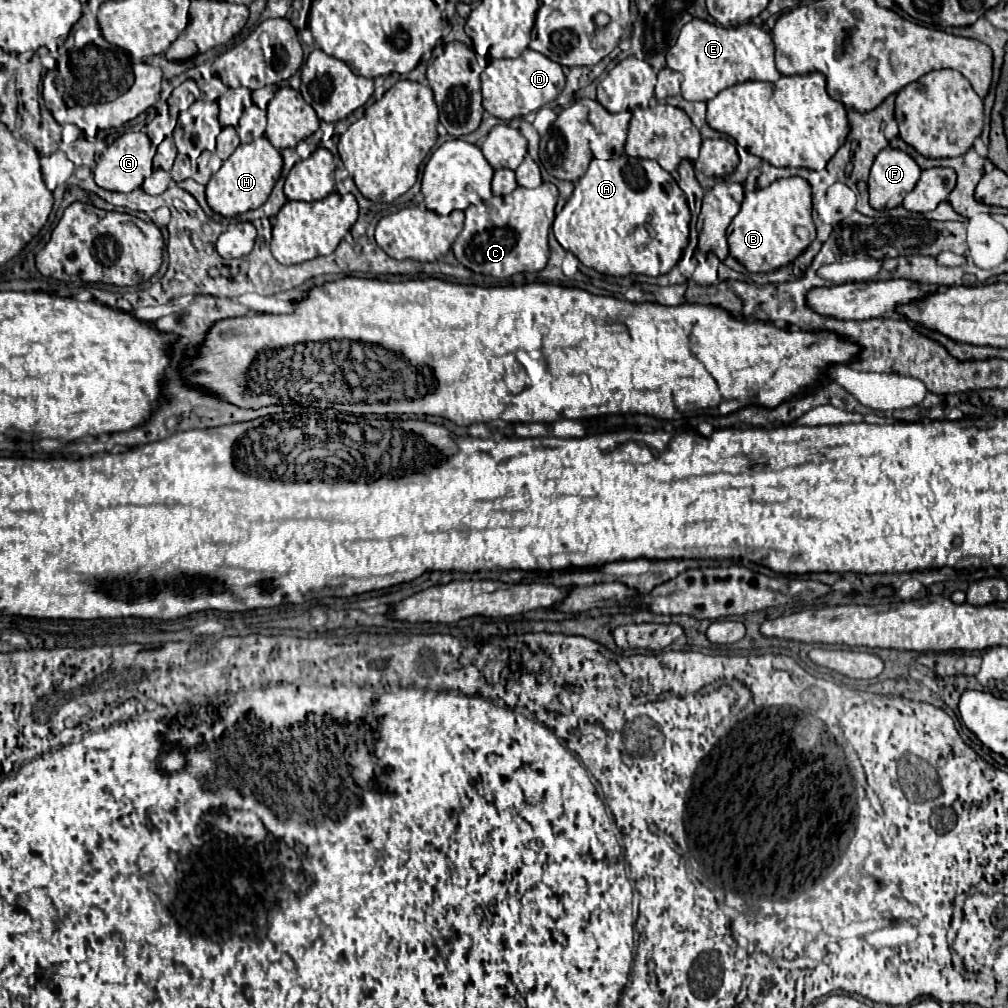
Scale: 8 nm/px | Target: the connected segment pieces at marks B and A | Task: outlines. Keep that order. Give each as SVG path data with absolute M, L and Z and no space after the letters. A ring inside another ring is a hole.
M800 176L780 178L772 182L768 188L760 188L754 192L746 192L740 212L734 216L730 228L728 228L728 244L730 244L730 256L734 256L748 272L774 272L786 264L790 264L794 258L798 258L810 242L816 238L816 228L812 222L812 192L810 184ZM798 228L806 230L804 236L798 236Z
M622 154L616 160L592 160L588 172L576 182L570 200L556 216L552 225L556 240L564 250L572 252L584 266L594 268L610 276L662 276L670 272L688 246L690 232L690 208L686 196L676 180L660 168L654 160L628 158Z

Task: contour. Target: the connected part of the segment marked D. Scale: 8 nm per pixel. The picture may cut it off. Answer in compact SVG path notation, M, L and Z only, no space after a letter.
M524 50L518 58L491 59L486 70L481 74L482 106L486 112L500 120L522 118L532 110L538 110L544 104L550 104L558 98L564 88L566 76L562 66L552 62L540 52Z

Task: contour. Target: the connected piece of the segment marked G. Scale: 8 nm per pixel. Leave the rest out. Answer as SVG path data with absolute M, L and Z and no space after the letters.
M128 132L122 134L118 140L114 140L112 146L100 156L96 168L94 168L94 180L100 188L112 190L112 192L132 192L142 186L144 178L152 174L152 158L156 154L156 148L152 146L150 138L144 132Z

